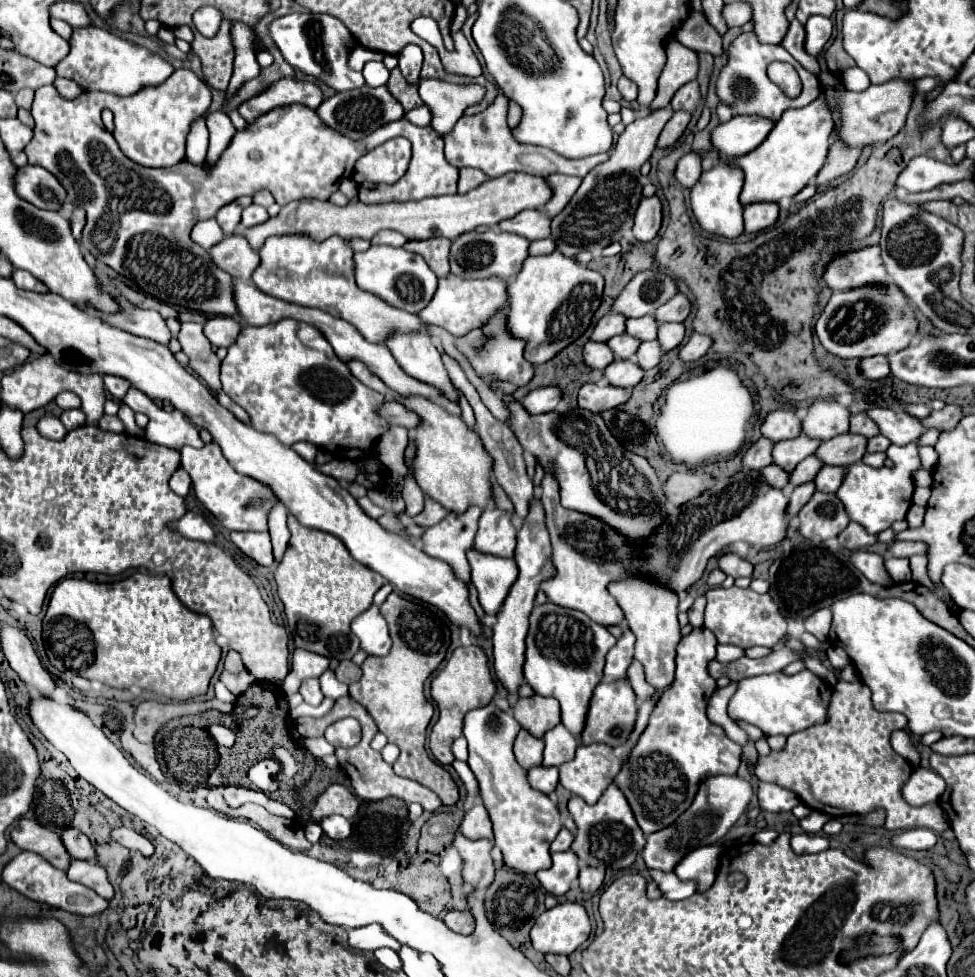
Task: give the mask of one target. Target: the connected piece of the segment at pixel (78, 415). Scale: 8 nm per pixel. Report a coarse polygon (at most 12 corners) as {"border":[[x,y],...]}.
{"border":[[80,408],[62,412],[66,430],[76,430],[86,422]]}

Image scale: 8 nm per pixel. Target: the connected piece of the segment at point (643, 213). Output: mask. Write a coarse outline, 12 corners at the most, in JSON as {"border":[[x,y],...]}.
{"border":[[658,196],[642,198],[634,236],[650,242],[662,226],[662,202]]}

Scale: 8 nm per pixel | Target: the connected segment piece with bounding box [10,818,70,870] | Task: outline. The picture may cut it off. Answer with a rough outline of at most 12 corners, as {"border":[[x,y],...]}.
{"border":[[20,818],[10,838],[60,870],[70,866],[60,836]]}

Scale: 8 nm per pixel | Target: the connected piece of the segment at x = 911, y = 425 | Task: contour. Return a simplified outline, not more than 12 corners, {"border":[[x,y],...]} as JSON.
{"border":[[872,408],[868,416],[896,446],[918,442],[922,422],[904,410]]}

